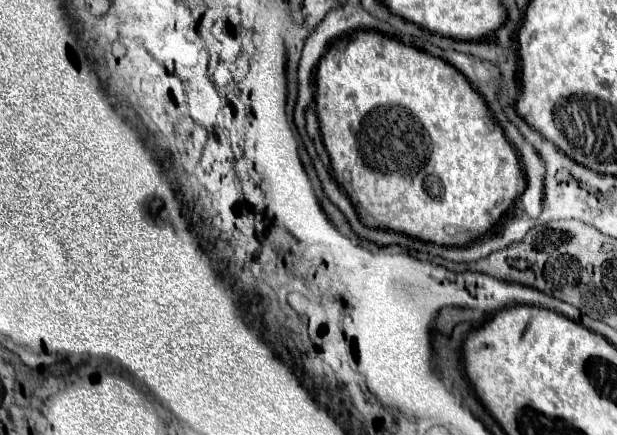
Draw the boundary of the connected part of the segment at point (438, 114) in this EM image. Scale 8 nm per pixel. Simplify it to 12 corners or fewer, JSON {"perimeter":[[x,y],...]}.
{"perimeter":[[380,32],[316,72],[368,228],[466,246],[518,156],[470,82]]}

